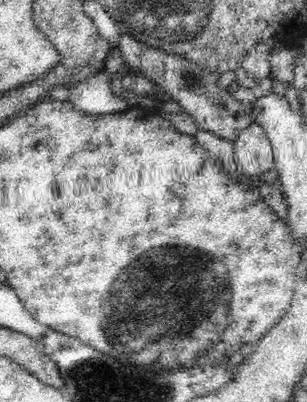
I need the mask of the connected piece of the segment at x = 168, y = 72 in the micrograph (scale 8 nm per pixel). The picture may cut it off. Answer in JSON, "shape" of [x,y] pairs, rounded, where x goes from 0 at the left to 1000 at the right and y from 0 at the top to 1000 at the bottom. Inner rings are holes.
{"shape":[[[394,82],[388,92],[391,127],[404,157],[433,167],[459,192],[479,194],[498,209],[518,211],[564,254],[590,264],[593,276],[616,284],[648,323],[664,323],[739,351],[765,351],[821,306],[818,266],[762,241],[759,219],[713,216],[717,187],[619,154],[577,134],[550,134],[524,122],[476,114],[427,87]]]}

